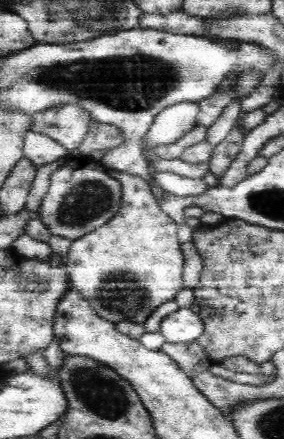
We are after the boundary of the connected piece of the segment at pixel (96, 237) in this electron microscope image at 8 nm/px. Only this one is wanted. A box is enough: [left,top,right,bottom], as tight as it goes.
[67,171,185,324]

